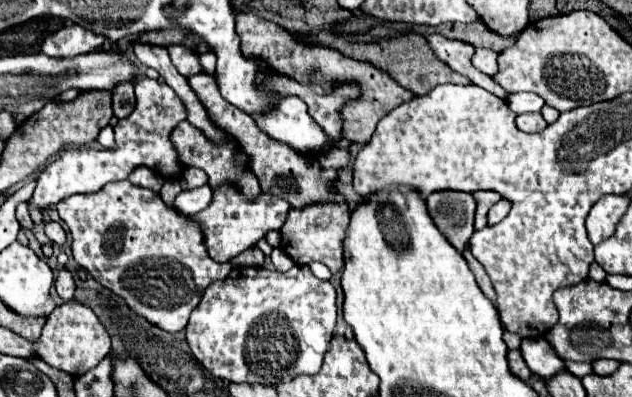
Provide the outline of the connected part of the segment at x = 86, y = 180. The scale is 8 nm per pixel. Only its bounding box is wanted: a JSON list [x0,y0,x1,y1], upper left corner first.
[27,77,185,225]

